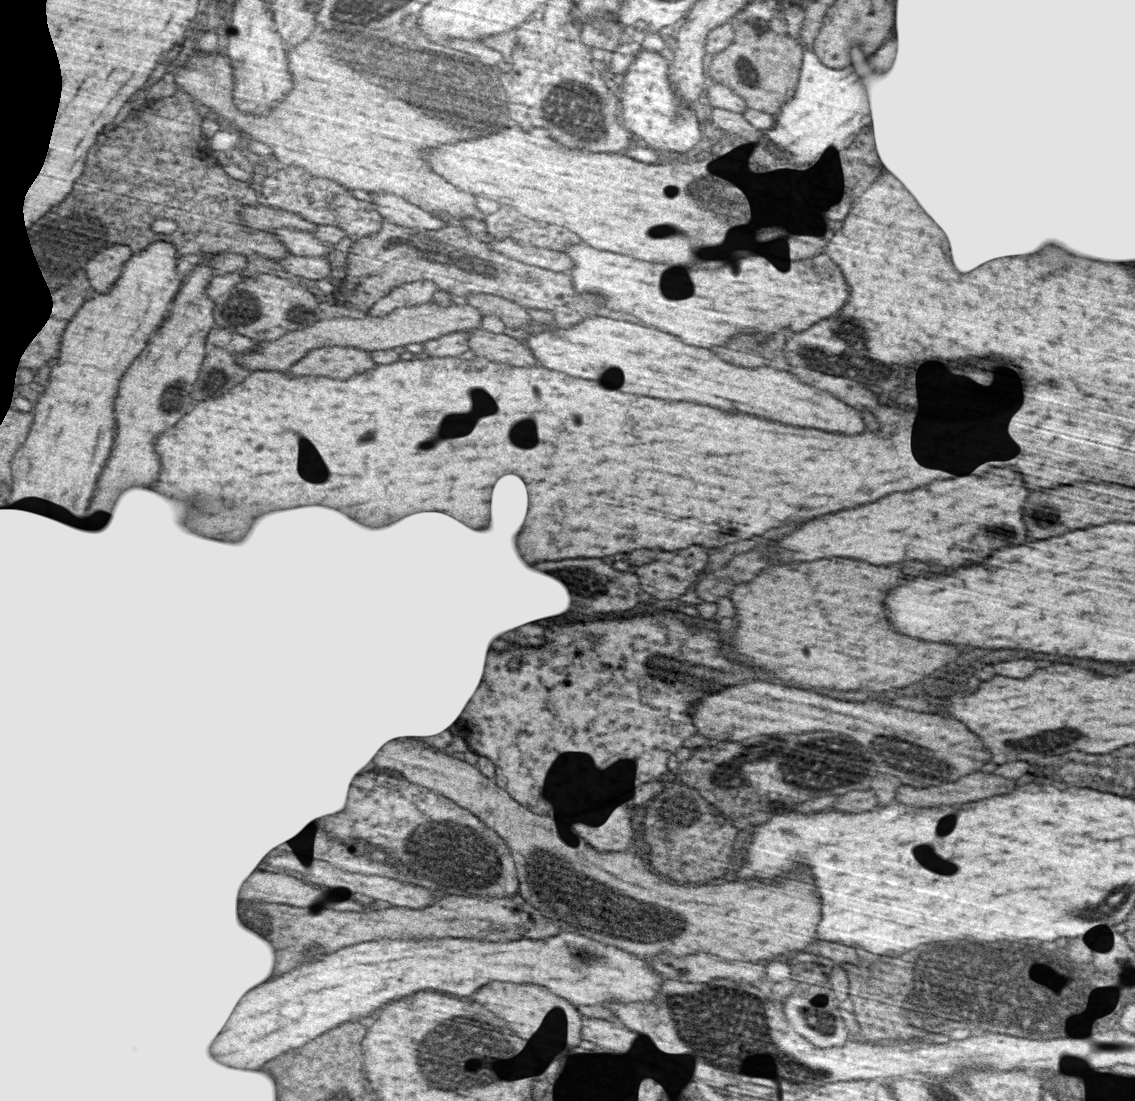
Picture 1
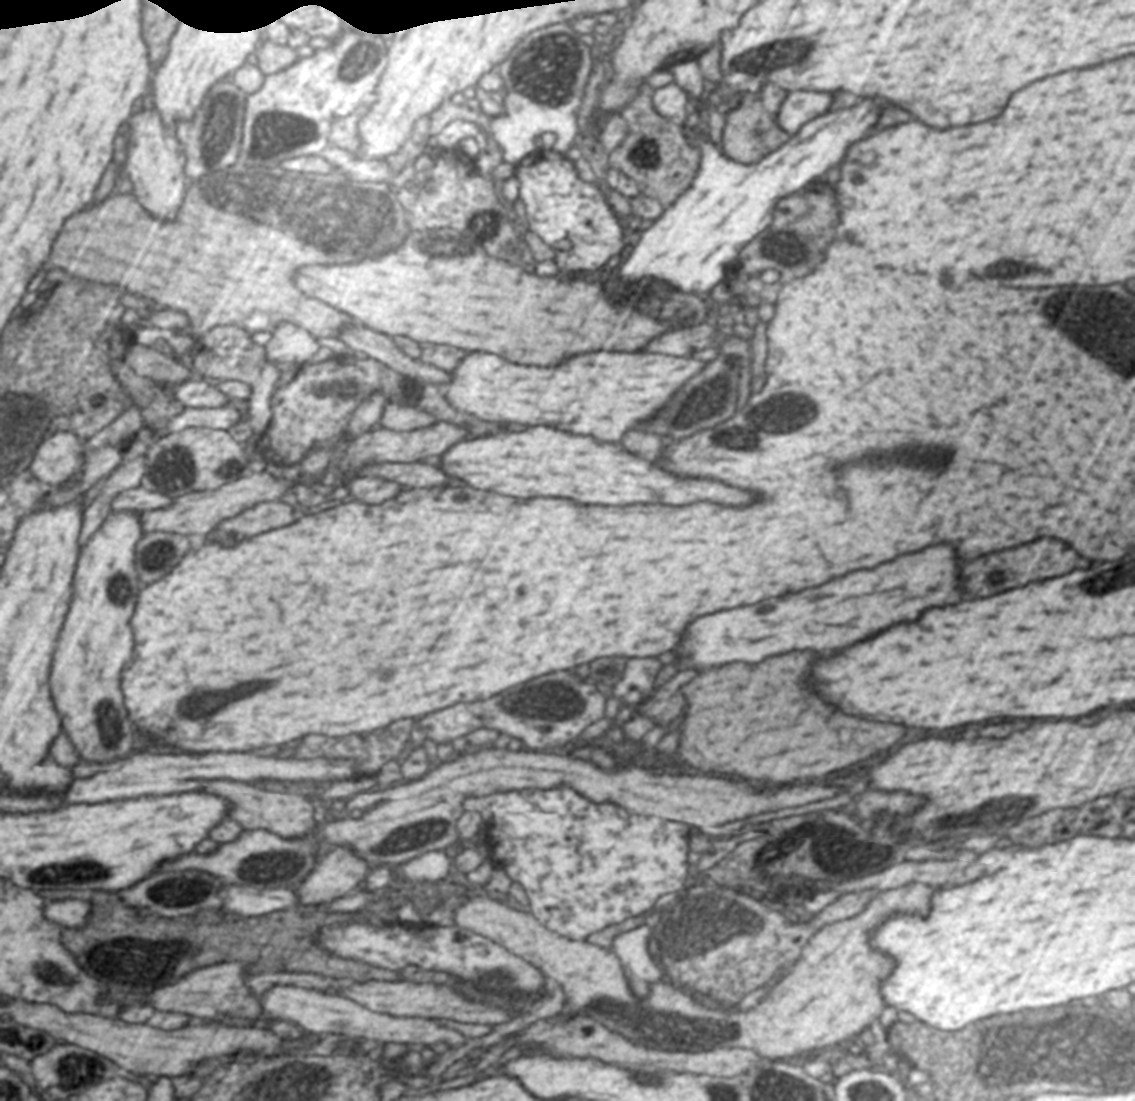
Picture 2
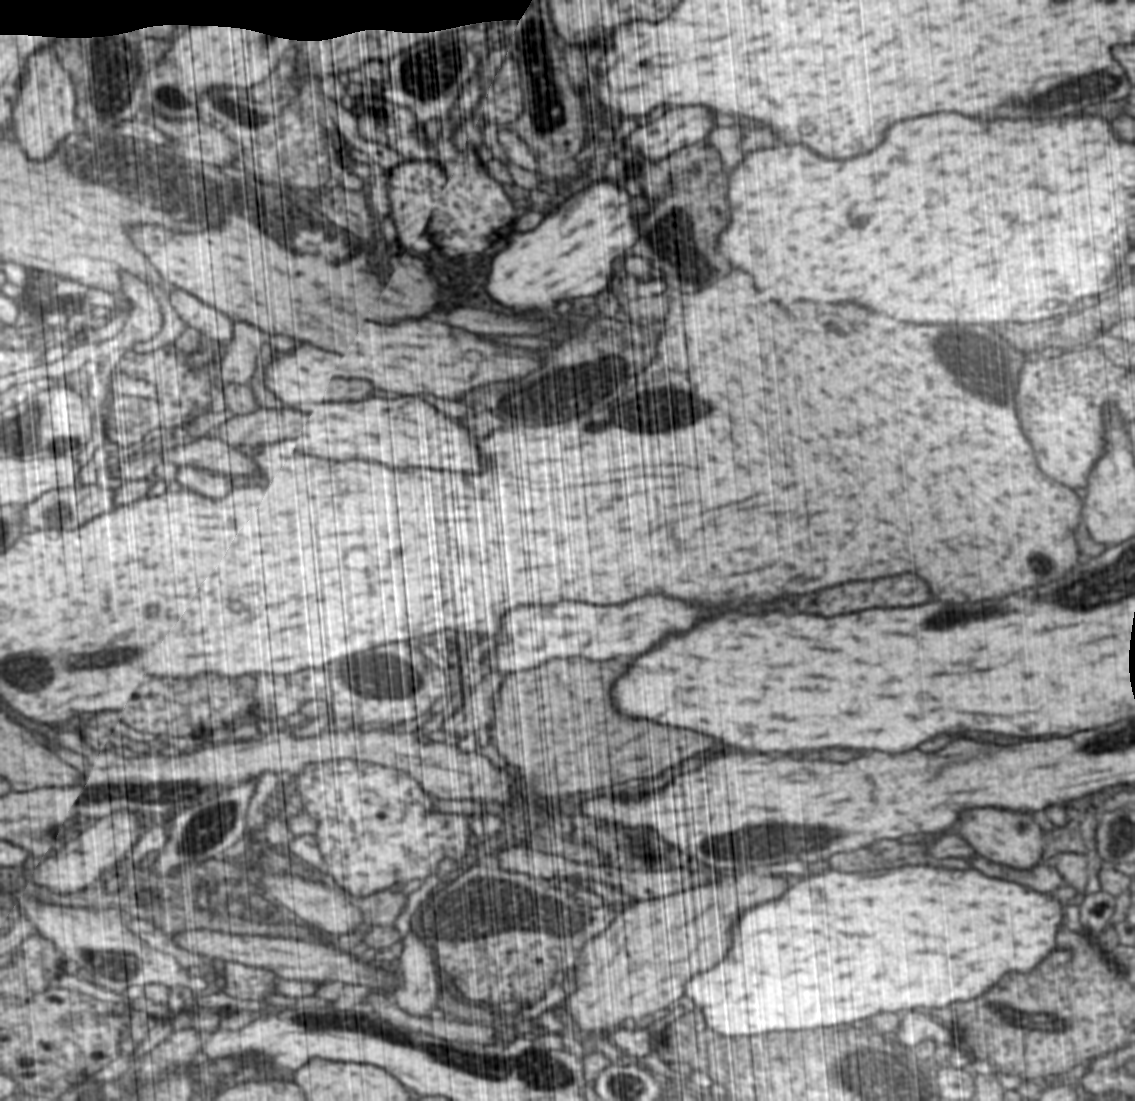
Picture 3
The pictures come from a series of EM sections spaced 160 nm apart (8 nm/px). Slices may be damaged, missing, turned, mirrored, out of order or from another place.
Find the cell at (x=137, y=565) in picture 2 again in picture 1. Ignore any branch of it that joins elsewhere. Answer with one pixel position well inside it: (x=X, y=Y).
(x=219, y=374)

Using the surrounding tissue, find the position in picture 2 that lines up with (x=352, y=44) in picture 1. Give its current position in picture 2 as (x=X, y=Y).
(x=262, y=193)

